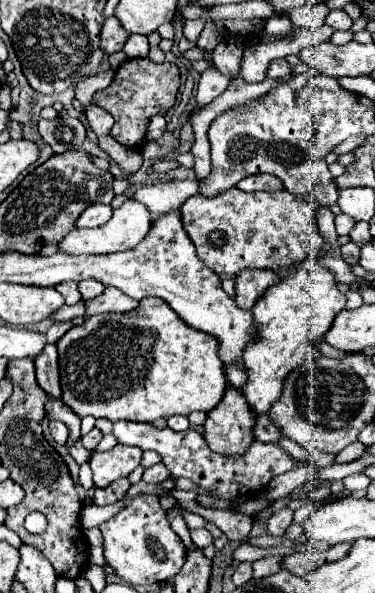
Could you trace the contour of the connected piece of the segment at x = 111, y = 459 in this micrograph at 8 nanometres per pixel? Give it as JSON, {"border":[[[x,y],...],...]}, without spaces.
{"border":[[[117,443],[111,451],[101,451],[91,455],[93,481],[97,487],[105,487],[115,479],[127,477],[141,463],[143,451],[139,447],[127,447]]]}

